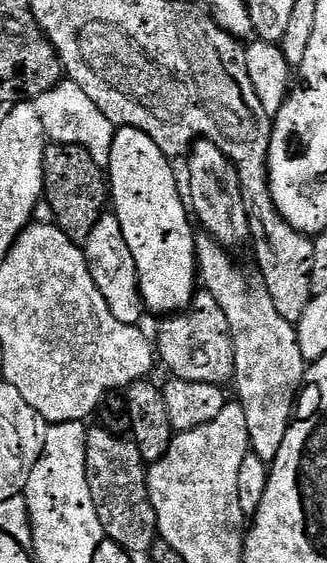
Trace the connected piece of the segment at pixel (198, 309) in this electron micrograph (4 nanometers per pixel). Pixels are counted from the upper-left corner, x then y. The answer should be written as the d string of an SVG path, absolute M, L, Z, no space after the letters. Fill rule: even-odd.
M206 292L196 293L191 299L191 305L182 312L172 316L163 316L158 319L153 333L153 342L157 347L157 358L160 363L167 365L168 375L171 378L193 381L197 384L211 384L226 387L235 377L235 357L231 335L227 329L224 314L217 308L217 304Z

